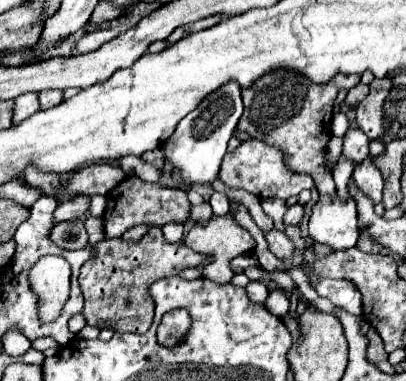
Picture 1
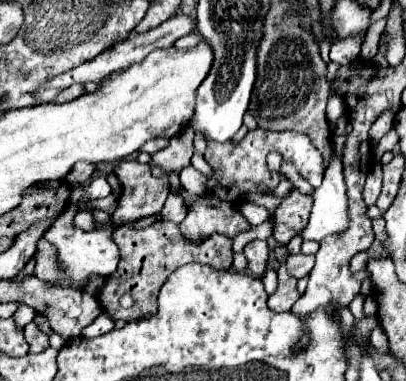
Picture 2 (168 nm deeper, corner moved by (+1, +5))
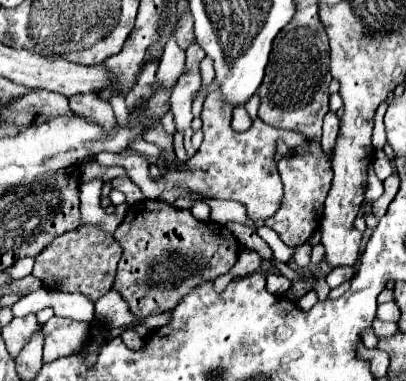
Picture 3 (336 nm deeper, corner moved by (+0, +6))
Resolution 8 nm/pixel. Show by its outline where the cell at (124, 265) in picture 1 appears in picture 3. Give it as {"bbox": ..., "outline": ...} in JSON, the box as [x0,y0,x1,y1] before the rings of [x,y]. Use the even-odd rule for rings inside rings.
{"bbox":[114,199,240,319],"outline":[[[144,199],[130,205],[124,221],[114,233],[114,239],[124,249],[114,289],[128,303],[136,319],[172,311],[172,305],[176,305],[184,293],[190,293],[196,285],[200,285],[200,281],[214,281],[216,277],[228,273],[240,251],[240,245],[228,227],[224,237],[224,225],[214,221],[196,221],[190,211],[176,209],[174,205],[158,199]],[[156,263],[164,263],[162,281],[156,279]]]}

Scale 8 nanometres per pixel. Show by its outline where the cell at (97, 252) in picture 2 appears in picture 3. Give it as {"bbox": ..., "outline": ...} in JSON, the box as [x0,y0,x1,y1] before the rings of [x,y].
{"bbox":[80,179,128,235],"outline":[[[92,179],[80,185],[80,211],[82,211],[82,223],[92,223],[104,229],[104,233],[112,235],[120,221],[124,219],[124,213],[128,205],[116,205],[114,215],[106,215],[100,207],[100,193],[102,193],[102,179]]]}

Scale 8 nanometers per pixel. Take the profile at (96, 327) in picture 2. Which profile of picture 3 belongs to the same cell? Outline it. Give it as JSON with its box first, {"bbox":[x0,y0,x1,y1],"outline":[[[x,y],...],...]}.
{"bbox":[121,329,145,350],"outline":[[[126,329],[121,334],[121,338],[125,345],[132,350],[141,350],[145,345],[144,338],[132,329]]]}

